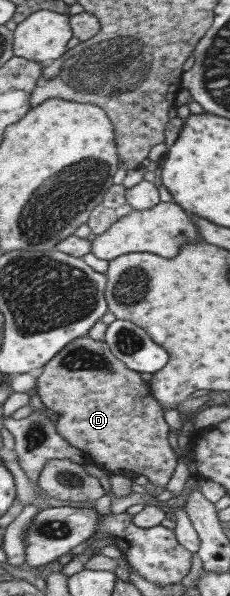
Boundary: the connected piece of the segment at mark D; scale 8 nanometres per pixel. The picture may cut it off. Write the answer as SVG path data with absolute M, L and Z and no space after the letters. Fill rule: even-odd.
M87 335L77 337L58 351L38 372L37 394L43 405L59 413L54 433L64 438L72 447L84 453L93 465L110 474L121 473L129 476L144 476L152 485L165 488L177 457L168 444L168 425L163 419L161 406L153 398L139 373L128 369L118 361L102 340L92 340Z

